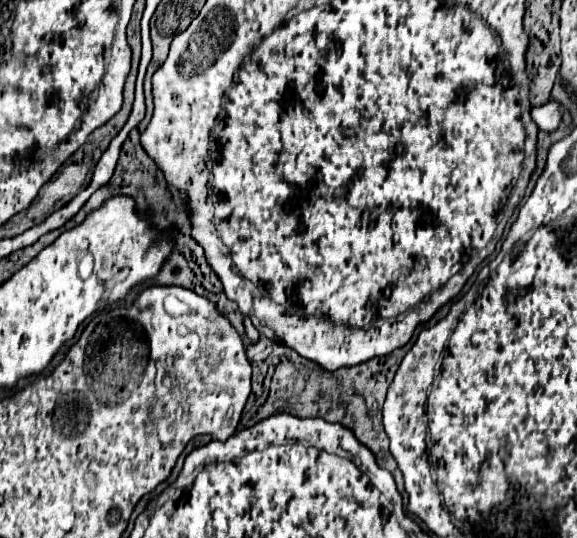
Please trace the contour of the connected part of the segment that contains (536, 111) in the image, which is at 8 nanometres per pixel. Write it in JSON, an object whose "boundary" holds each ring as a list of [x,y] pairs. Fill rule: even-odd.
{"boundary":[[[549,100],[543,106],[535,106],[531,110],[531,118],[539,126],[539,130],[543,130],[543,132],[555,132],[557,126],[559,126],[559,120],[561,120],[559,102]]]}

